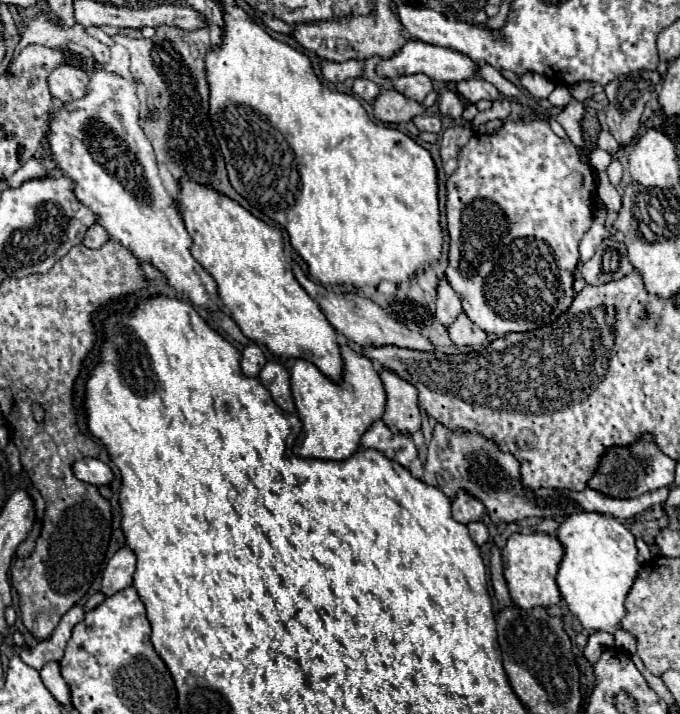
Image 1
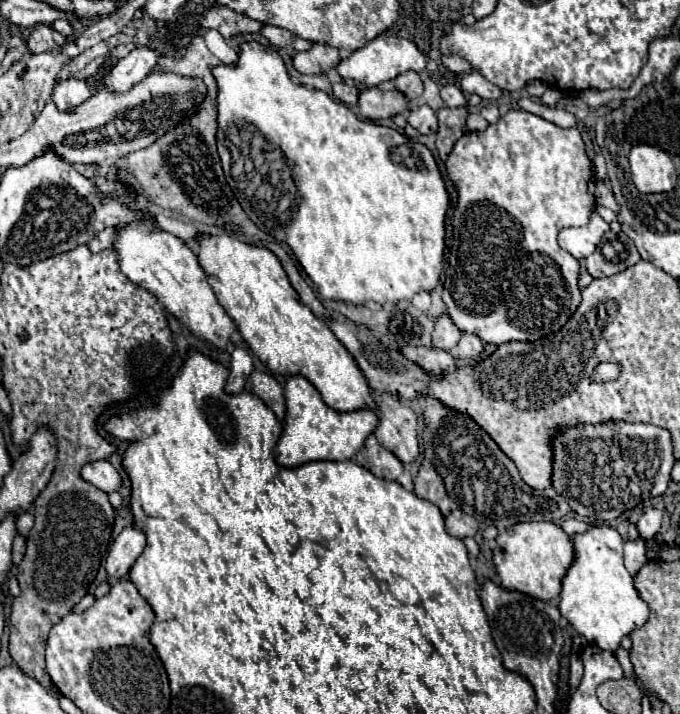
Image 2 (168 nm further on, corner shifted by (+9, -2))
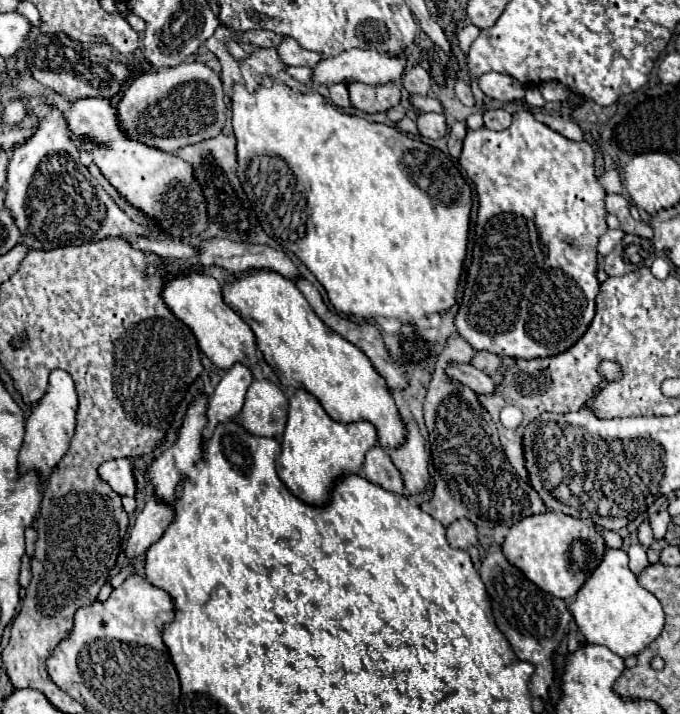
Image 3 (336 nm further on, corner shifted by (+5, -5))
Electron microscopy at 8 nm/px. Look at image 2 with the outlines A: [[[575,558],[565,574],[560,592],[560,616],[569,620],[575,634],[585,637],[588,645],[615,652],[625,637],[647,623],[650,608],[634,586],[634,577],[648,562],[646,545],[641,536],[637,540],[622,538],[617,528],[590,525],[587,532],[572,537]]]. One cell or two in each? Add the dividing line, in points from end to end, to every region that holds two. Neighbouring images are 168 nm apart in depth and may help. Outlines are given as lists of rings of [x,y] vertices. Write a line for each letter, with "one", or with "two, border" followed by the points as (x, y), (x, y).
A: two, border (624, 541), (624, 566), (634, 576)

